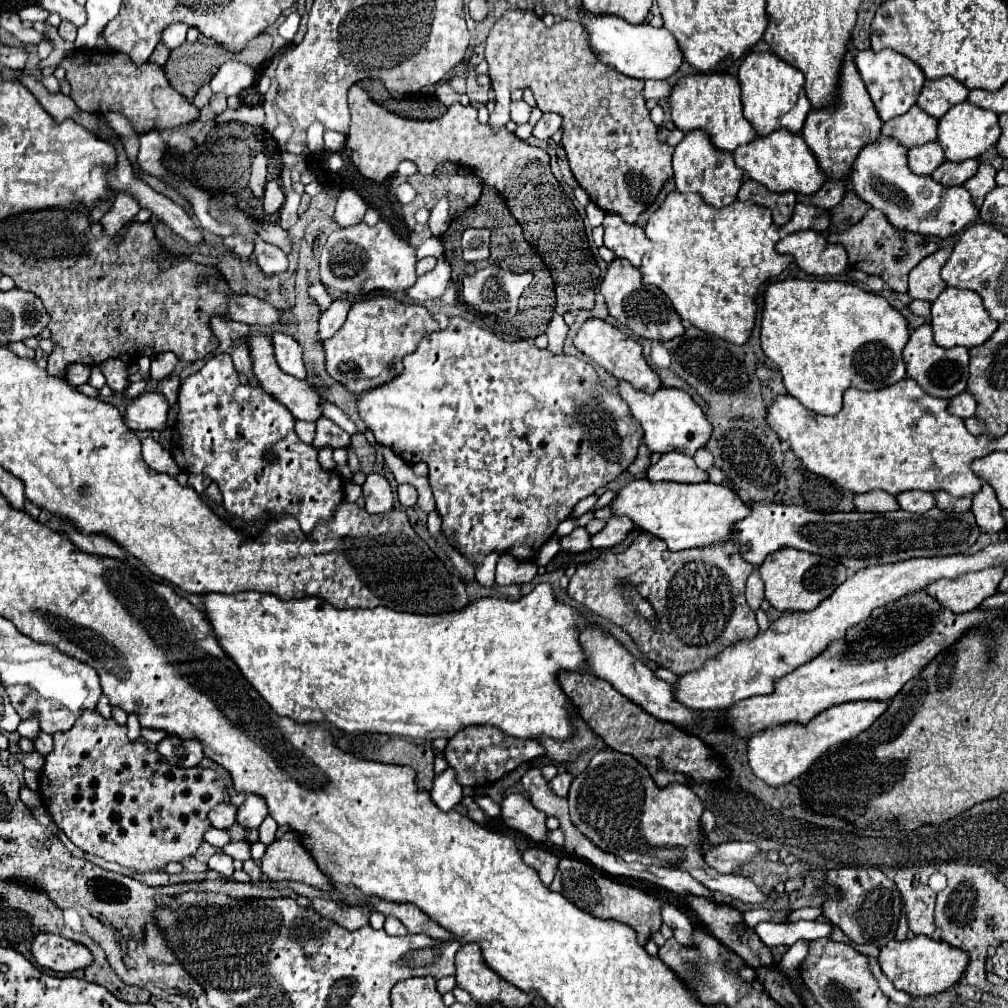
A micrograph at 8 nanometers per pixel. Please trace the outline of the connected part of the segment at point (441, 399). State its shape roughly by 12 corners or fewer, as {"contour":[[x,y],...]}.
{"contour":[[460,316],[356,396],[474,568],[536,558],[642,428]]}

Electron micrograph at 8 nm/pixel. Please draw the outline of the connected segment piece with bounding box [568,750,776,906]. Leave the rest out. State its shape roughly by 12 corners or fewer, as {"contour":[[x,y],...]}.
{"contour":[[596,752],[570,818],[626,862],[686,870],[746,904],[776,902],[700,854],[702,800]]}

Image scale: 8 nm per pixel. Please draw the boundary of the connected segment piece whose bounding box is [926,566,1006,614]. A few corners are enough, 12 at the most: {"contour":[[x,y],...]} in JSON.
{"contour":[[1000,566],[942,578],[926,592],[956,614],[996,592]]}

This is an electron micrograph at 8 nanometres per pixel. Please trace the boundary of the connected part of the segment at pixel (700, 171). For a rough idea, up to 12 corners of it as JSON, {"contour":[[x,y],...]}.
{"contour":[[704,130],[674,150],[678,192],[714,208],[736,200],[744,172]]}

